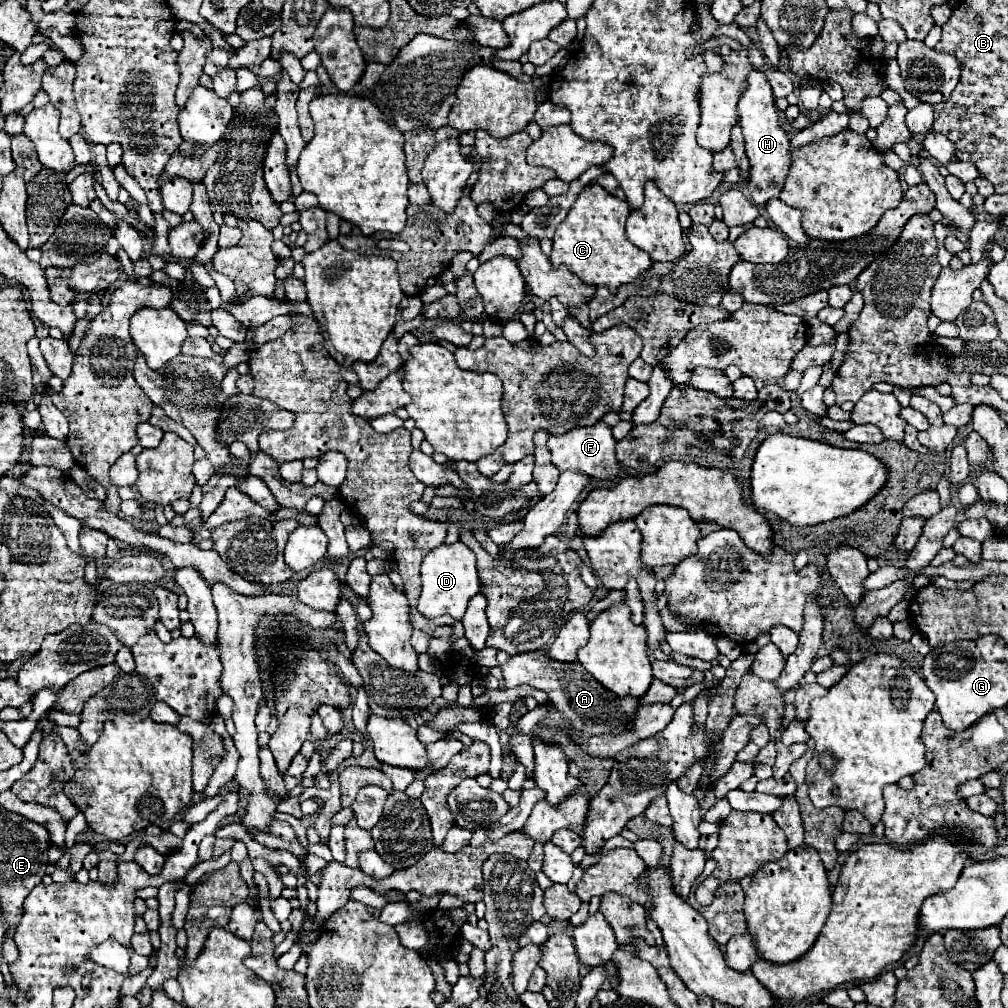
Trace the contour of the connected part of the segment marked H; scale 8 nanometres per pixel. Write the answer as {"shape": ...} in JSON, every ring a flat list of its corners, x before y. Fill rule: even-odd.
{"shape":[[752,69,746,77,748,87,740,95,738,113,740,113,740,127,746,141,746,155,750,159,750,195,758,207,764,207,768,199,778,197,790,169,790,135,782,129,778,109,774,105,772,87,760,69]]}

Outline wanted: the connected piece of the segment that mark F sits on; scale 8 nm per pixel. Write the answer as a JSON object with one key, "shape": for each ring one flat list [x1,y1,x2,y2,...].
{"shape":[[598,421,590,427,576,427,562,435,552,435,548,439,548,449,552,453,552,463,560,471,580,471,590,475,592,479,612,479,618,473,618,459,616,459,616,439,612,435,610,425]]}

